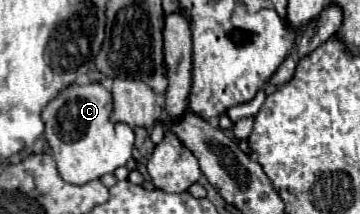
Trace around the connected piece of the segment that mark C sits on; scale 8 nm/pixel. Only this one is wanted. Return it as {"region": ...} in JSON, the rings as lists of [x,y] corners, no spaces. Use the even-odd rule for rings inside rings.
{"region":[[[88,83],[82,87],[72,85],[44,107],[44,137],[64,181],[84,185],[88,181],[100,179],[106,173],[112,173],[120,165],[126,165],[126,161],[132,157],[134,133],[126,123],[112,123],[110,113],[112,97],[110,91],[104,89],[100,83]],[[64,119],[68,119],[68,131],[62,127]]]}

